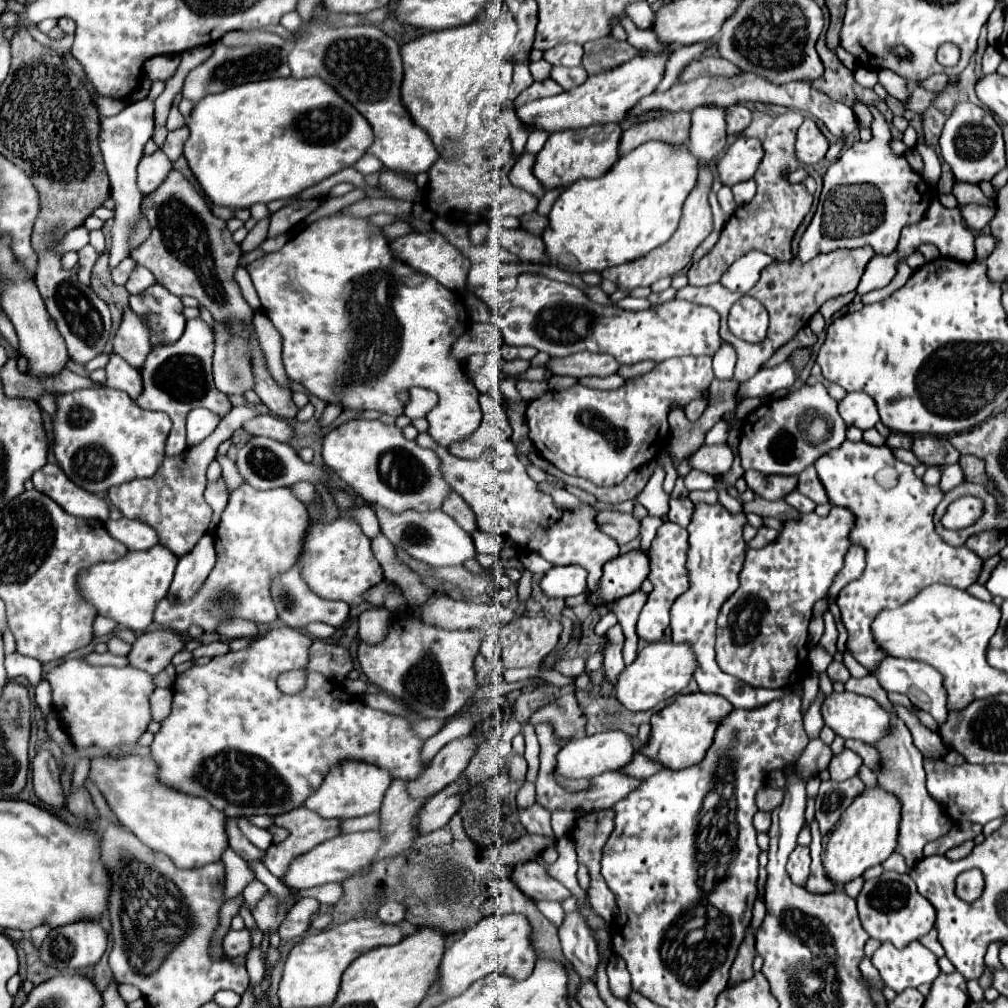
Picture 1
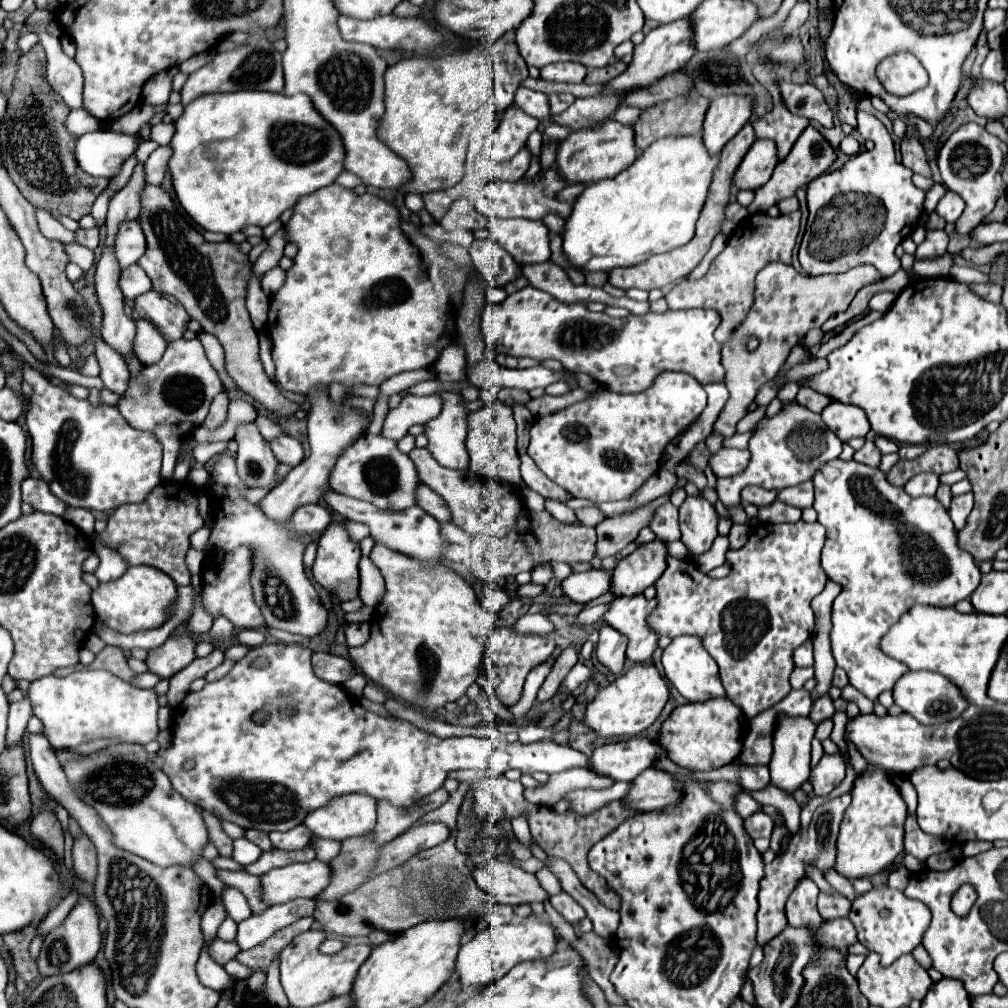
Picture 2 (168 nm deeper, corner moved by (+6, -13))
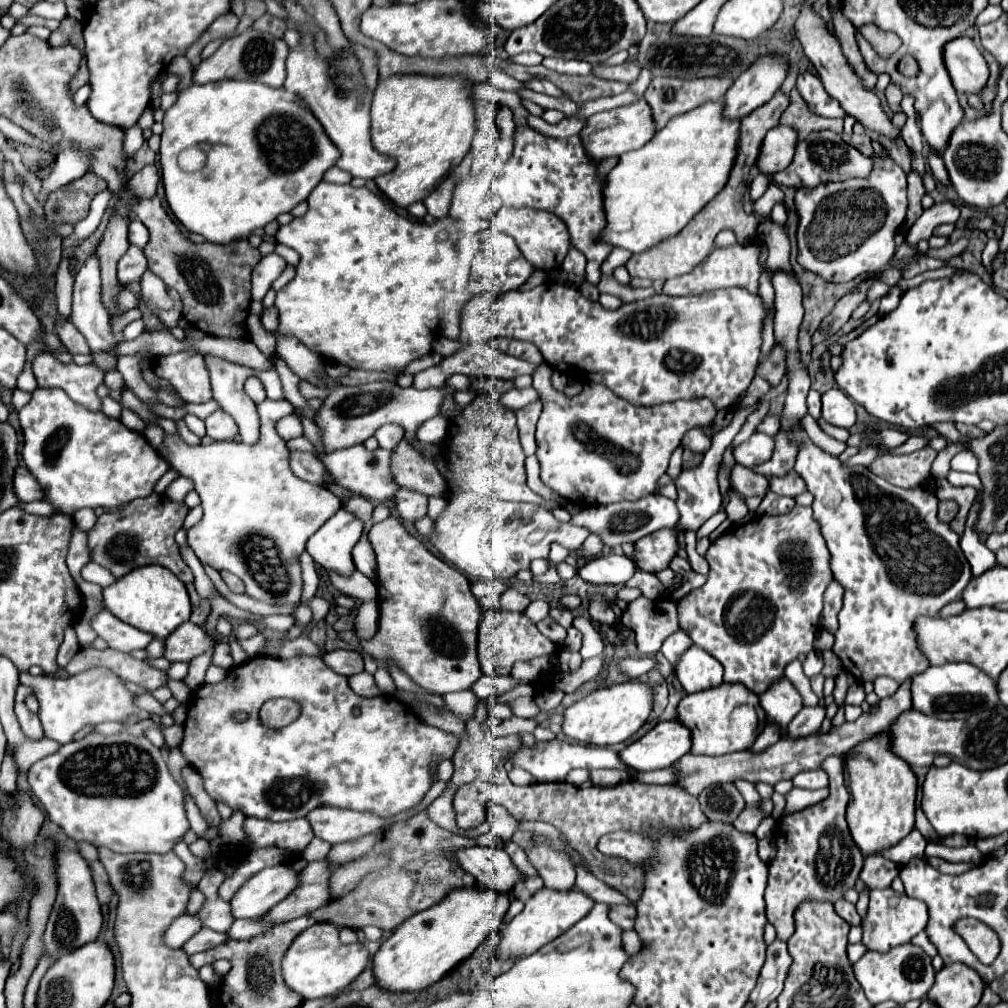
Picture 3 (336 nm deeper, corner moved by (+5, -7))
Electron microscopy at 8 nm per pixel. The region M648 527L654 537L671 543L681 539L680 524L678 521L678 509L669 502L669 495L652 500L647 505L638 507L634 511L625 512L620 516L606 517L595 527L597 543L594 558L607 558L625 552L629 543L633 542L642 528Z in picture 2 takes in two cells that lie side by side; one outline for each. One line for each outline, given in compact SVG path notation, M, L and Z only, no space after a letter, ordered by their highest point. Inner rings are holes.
M669 495L656 498L647 505L620 516L606 517L600 524L597 524L594 558L603 559L625 552L626 547L638 536L639 531L648 527L654 509L664 502L669 502Z
M664 502L654 509L650 517L648 528L654 537L671 543L681 539L680 524L678 521L678 509L671 502Z

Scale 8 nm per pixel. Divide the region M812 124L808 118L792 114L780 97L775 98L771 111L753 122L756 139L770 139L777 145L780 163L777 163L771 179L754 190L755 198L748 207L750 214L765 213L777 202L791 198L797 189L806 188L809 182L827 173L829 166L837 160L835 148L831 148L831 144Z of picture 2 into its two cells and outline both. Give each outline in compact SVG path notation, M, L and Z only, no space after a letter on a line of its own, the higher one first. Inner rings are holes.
M777 97L772 110L757 118L752 125L756 139L770 139L775 142L779 160L783 161L797 138L812 124L808 118L792 114L784 101Z
M809 125L809 127L805 128L805 131L801 133L799 138L797 138L789 154L787 154L783 161L777 163L777 167L775 167L771 179L763 184L761 188L754 190L755 198L748 207L750 214L765 213L766 210L769 210L769 208L777 204L777 202L791 198L791 196L795 195L797 189L806 188L809 182L827 173L829 166L831 166L835 160L837 160L835 148L831 148L831 144L825 140L823 134L817 130L816 126Z

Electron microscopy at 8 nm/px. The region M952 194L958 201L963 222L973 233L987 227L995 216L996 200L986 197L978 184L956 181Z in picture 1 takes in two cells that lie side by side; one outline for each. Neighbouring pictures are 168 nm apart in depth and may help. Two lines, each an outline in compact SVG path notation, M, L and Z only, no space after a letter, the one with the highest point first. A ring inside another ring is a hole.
M956 181L952 194L956 197L958 204L974 203L991 208L996 207L996 200L986 197L978 184Z
M974 203L958 204L959 212L968 229L977 233L990 223L995 216L995 210L991 207L981 206Z

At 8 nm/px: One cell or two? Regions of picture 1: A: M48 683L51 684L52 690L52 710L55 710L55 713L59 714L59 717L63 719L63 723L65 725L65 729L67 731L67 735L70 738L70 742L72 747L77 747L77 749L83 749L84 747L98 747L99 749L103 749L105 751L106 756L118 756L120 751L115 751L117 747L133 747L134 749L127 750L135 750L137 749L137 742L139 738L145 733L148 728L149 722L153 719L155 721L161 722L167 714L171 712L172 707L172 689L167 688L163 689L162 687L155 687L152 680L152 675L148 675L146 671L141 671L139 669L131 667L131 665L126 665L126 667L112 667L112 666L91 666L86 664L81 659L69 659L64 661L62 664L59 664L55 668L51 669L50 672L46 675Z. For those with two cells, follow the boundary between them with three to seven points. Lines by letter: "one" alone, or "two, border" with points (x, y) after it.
A: two, border (156, 688), (147, 697), (147, 705), (152, 718)

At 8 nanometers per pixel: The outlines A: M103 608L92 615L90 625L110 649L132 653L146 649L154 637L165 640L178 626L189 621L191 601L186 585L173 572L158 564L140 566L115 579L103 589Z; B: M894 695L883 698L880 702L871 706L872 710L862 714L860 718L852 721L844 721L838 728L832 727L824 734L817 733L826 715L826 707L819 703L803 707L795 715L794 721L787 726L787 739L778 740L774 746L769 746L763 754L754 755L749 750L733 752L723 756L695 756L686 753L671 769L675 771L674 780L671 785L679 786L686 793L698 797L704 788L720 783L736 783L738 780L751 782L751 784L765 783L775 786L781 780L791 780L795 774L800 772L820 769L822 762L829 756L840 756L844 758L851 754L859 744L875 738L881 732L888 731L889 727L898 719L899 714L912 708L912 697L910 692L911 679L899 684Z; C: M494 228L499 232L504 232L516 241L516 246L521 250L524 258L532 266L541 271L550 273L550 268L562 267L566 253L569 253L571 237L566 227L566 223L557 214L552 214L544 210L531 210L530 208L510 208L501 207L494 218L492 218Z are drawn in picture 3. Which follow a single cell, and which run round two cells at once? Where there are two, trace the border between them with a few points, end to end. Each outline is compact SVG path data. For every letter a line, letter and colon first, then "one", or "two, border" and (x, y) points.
A: two, border (103, 607), (129, 625), (151, 633), (154, 636)
B: two, border (816, 733), (809, 733), (794, 739), (788, 738)
C: one

